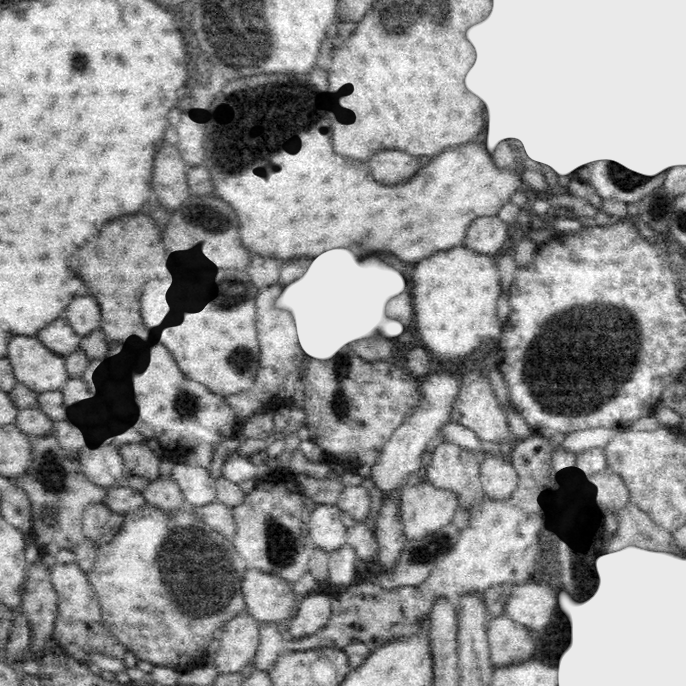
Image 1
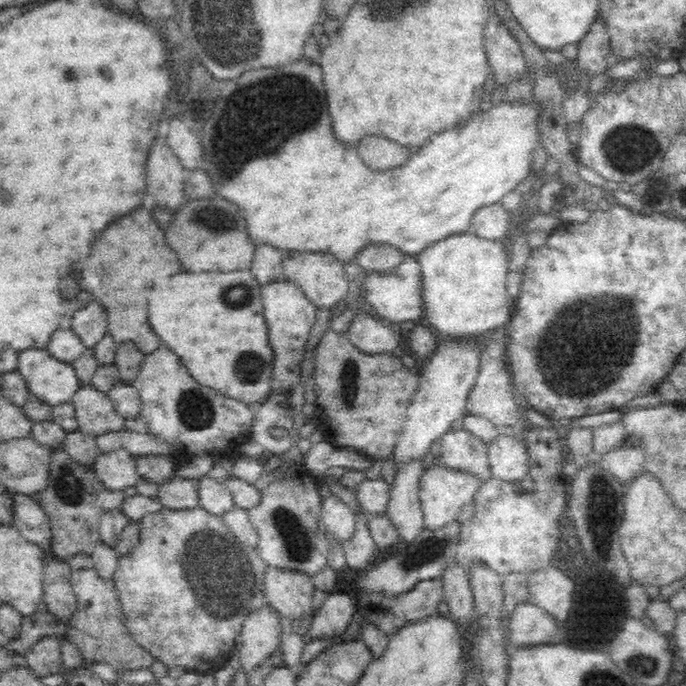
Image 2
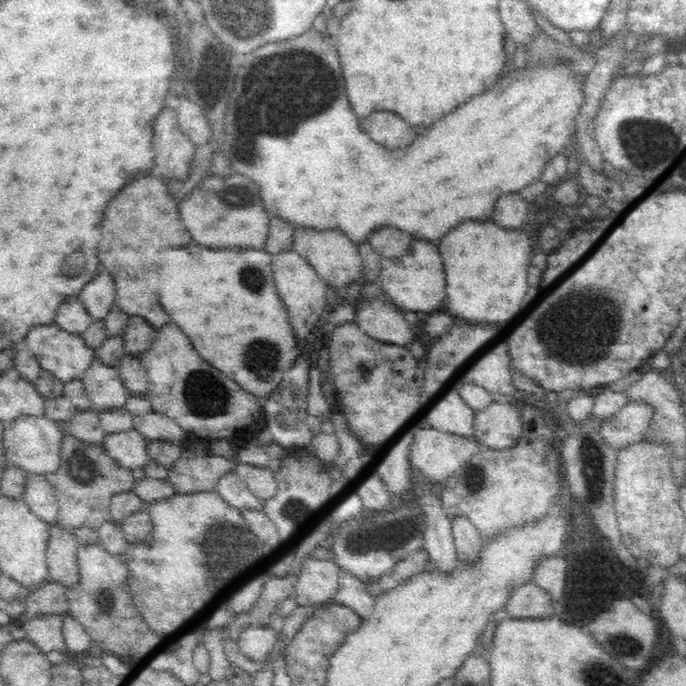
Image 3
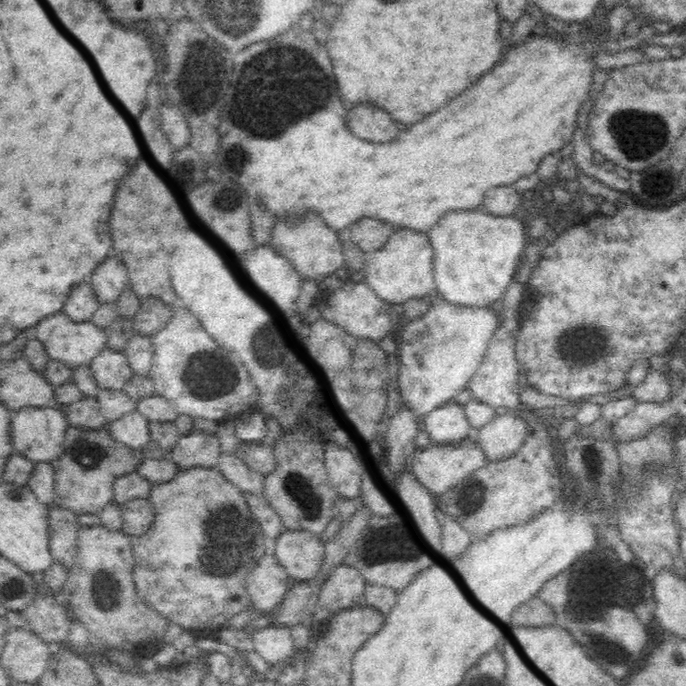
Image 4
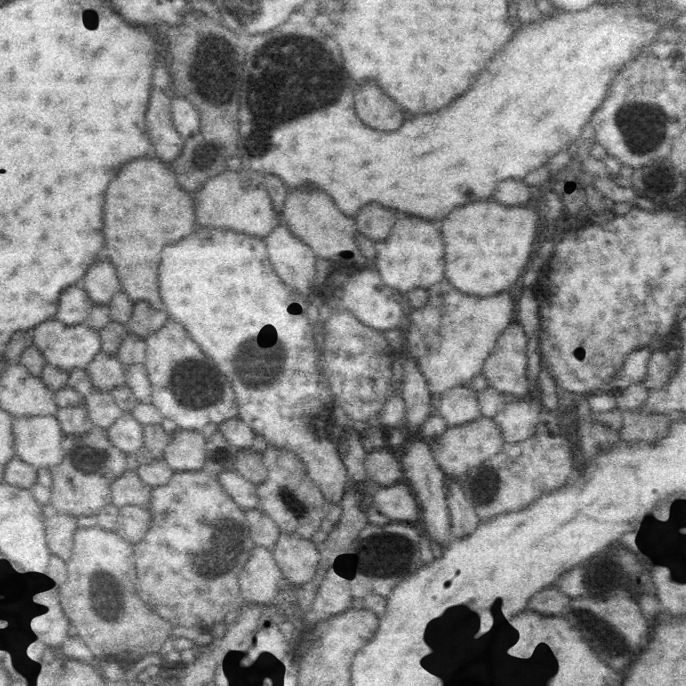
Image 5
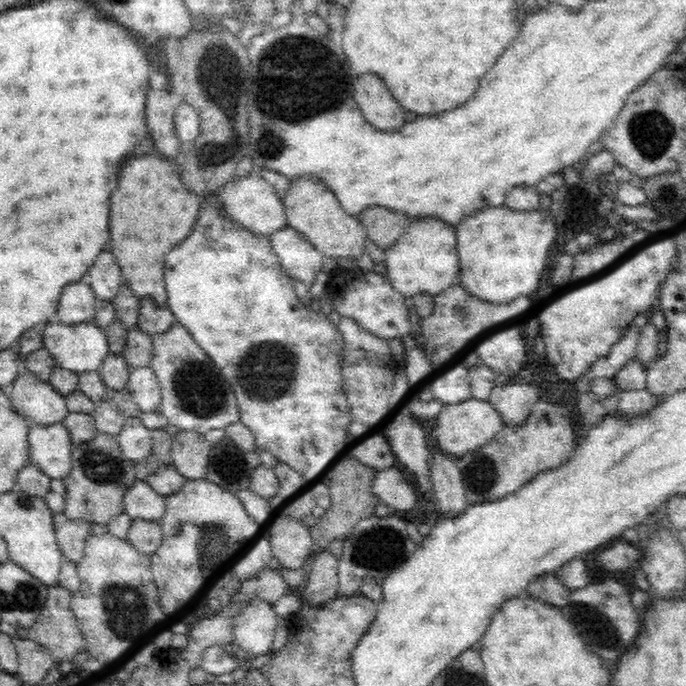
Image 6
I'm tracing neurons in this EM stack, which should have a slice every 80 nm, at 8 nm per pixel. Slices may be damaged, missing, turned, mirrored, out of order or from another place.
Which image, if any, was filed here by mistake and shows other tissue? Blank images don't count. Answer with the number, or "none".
none

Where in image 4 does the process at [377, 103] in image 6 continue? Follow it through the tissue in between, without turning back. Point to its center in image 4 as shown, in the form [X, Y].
[368, 124]

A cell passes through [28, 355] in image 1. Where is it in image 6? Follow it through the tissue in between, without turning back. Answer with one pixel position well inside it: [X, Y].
[80, 350]

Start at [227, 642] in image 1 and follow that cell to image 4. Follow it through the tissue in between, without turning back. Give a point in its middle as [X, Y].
[266, 586]

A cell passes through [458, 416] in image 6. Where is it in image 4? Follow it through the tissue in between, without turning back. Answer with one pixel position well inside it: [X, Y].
[437, 470]

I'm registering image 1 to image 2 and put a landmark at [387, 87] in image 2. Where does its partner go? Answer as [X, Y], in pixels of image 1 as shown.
[396, 92]

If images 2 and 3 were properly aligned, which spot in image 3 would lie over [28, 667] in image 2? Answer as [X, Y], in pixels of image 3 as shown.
[27, 644]

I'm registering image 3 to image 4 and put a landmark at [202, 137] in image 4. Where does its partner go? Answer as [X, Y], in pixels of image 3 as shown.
[217, 131]

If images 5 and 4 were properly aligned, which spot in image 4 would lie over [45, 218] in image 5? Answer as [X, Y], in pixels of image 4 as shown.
[54, 211]

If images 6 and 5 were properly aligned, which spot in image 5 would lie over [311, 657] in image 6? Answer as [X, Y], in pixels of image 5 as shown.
[319, 668]

